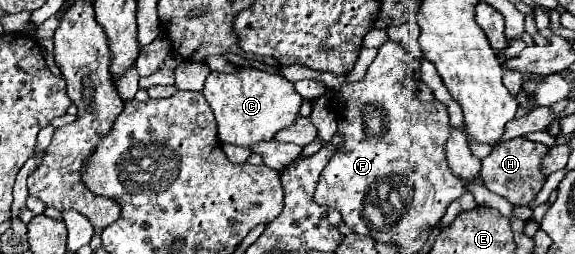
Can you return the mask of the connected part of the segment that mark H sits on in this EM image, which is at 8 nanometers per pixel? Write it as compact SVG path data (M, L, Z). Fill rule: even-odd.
M513 138L509 142L501 142L489 156L482 160L481 177L485 186L495 194L507 198L513 206L527 206L537 196L541 186L545 184L545 176L541 174L541 160L547 156L547 146L537 142L527 142L525 138Z

